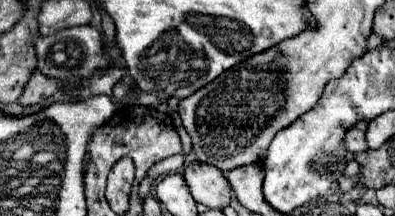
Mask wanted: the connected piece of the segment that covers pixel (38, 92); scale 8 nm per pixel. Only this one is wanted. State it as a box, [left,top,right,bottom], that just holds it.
[20,72,60,106]

